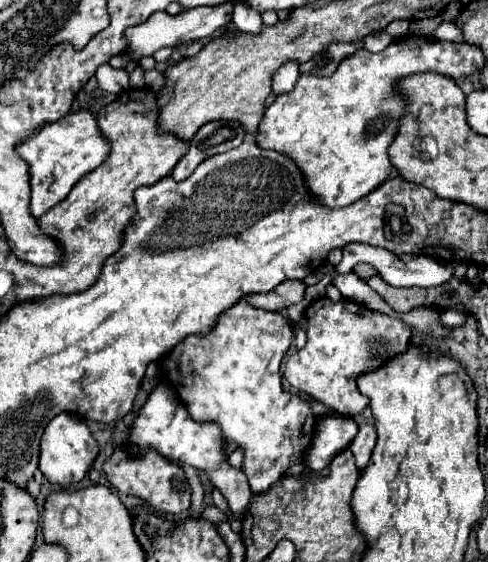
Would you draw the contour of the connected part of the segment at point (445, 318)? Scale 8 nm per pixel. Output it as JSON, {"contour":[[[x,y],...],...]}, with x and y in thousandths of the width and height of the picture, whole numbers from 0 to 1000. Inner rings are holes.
{"contour":[[[904,555],[904,559],[900,559],[900,577],[904,577],[908,584],[932,584],[932,580],[941,580],[945,573],[949,573],[945,555]]]}

